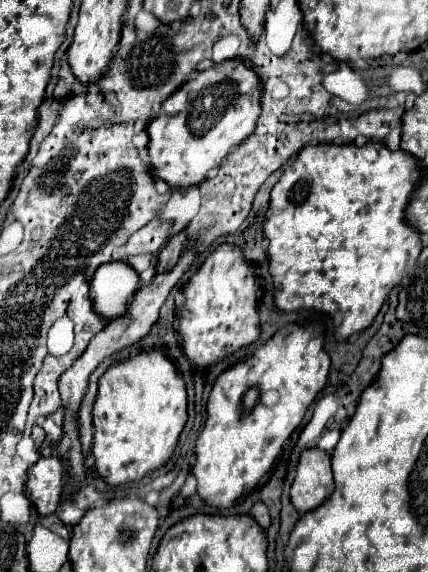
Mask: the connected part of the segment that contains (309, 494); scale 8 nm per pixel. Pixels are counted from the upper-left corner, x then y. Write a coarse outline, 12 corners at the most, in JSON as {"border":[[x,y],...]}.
{"border":[[304,450],[290,488],[310,512],[334,490],[330,454]]}

